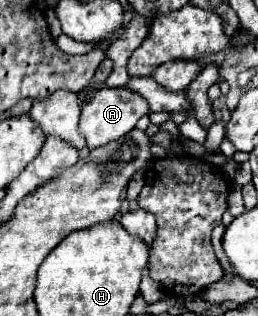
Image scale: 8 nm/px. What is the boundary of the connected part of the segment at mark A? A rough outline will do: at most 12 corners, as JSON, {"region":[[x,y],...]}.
{"region":[[101,88],[83,104],[79,132],[93,150],[151,112],[129,88]]}

